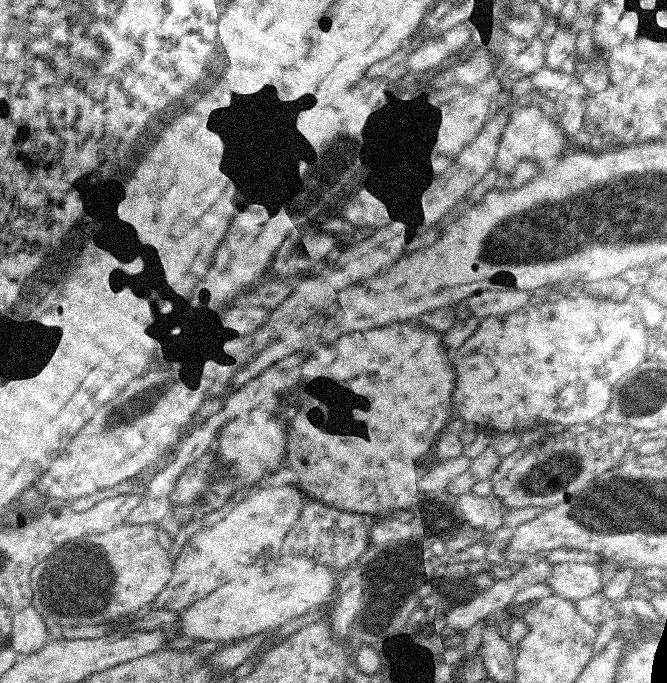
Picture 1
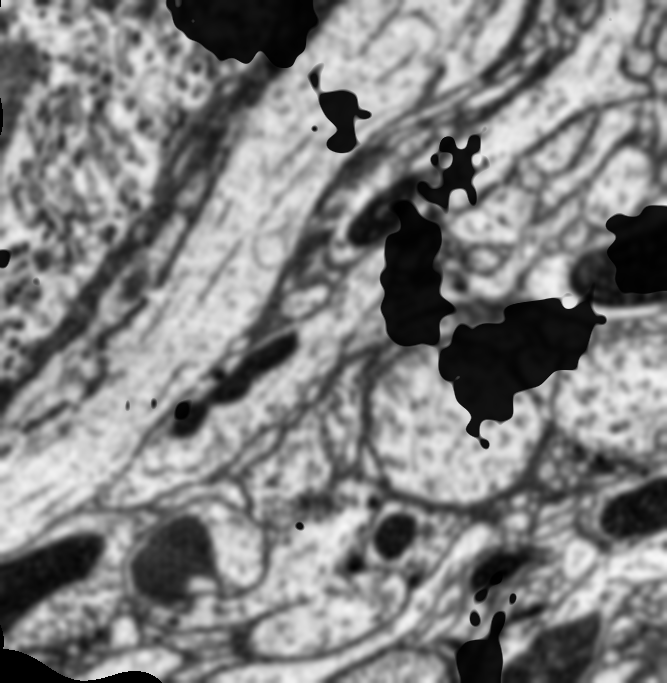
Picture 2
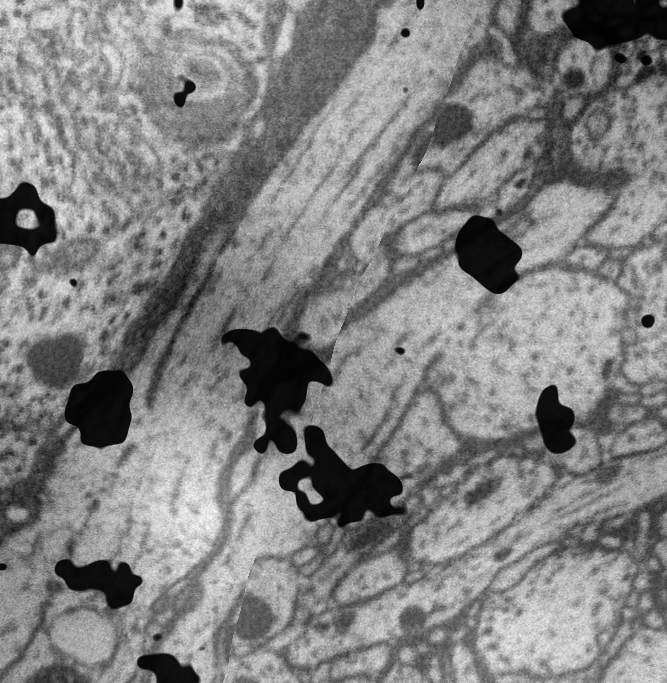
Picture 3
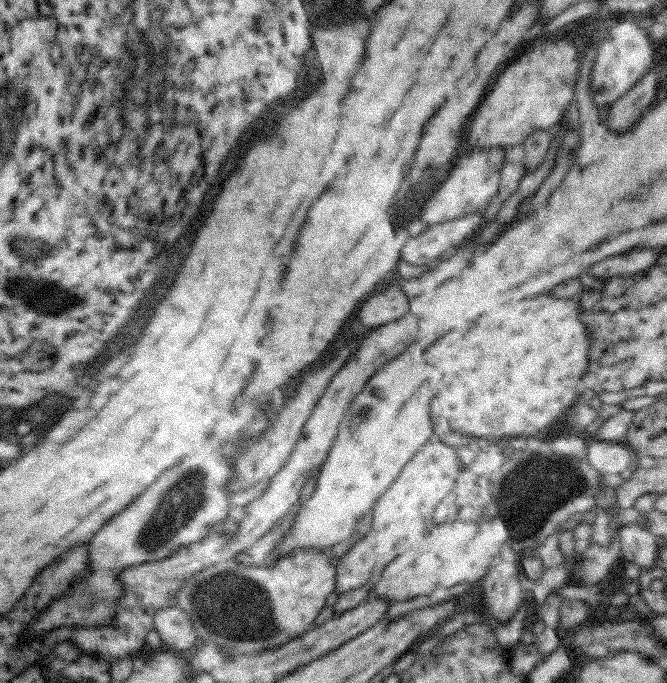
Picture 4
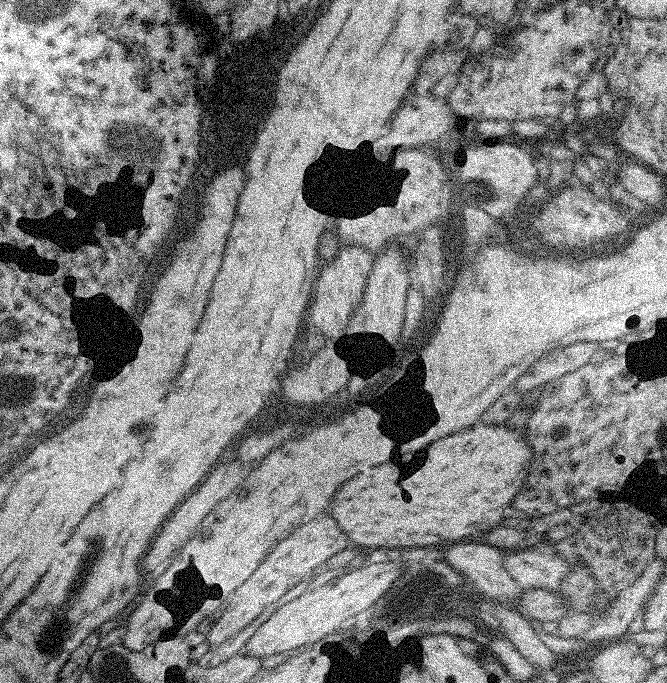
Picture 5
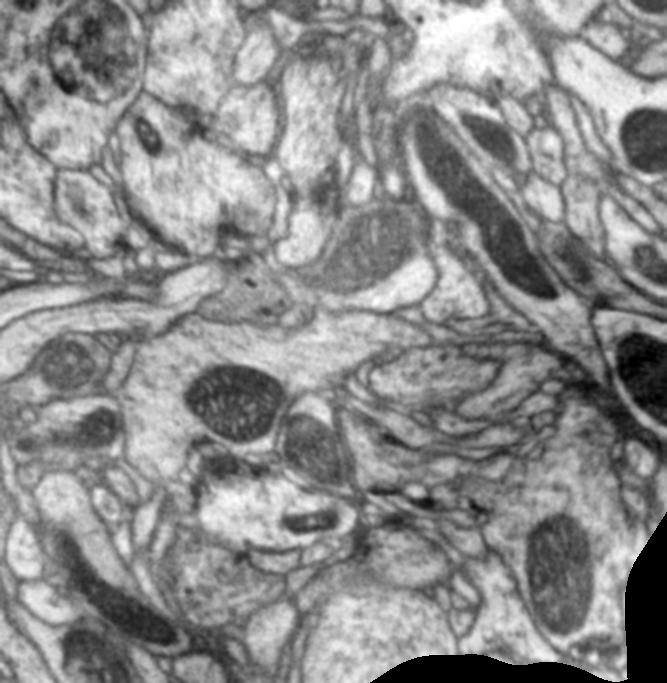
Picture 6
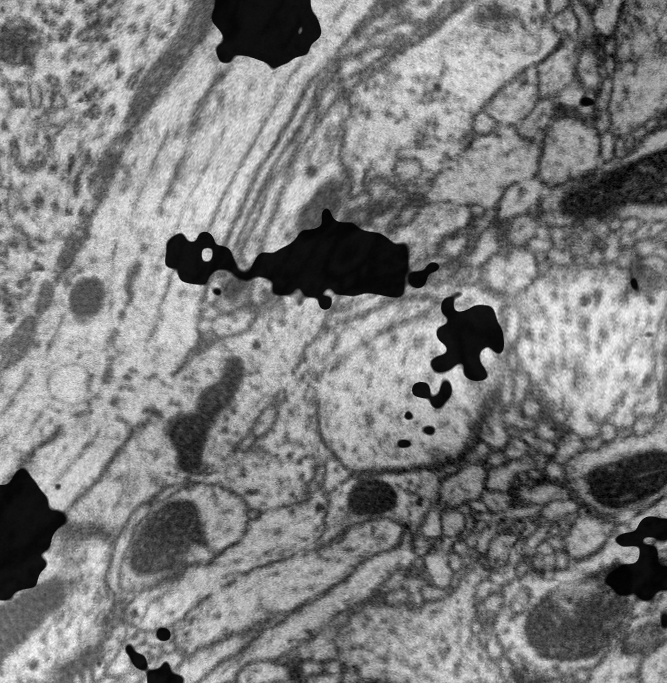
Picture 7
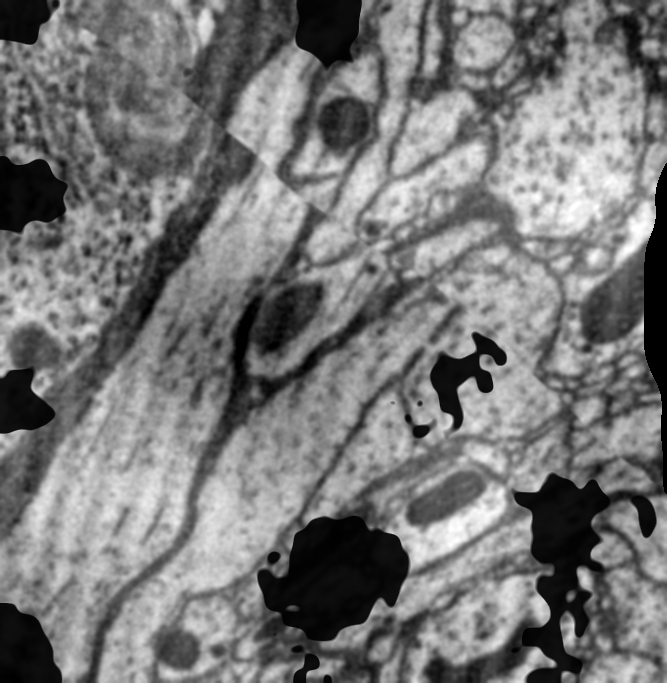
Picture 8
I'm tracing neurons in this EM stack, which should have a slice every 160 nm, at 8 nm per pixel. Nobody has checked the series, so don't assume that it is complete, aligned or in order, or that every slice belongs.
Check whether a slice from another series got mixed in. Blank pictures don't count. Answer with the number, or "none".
6

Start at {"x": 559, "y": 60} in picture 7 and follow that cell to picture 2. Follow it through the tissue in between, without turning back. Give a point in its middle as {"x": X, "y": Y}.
{"x": 614, "y": 125}

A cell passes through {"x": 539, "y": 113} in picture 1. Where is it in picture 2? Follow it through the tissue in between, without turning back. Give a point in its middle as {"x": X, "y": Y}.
{"x": 620, "y": 190}

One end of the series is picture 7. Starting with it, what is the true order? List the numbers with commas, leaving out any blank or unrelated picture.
7, 2, 1, 4, 5, 3, 8

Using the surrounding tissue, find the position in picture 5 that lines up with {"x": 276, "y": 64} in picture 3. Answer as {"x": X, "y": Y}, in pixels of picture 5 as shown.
{"x": 217, "y": 124}

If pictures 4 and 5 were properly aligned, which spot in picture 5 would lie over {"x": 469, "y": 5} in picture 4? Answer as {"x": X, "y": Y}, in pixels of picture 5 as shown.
{"x": 349, "y": 100}

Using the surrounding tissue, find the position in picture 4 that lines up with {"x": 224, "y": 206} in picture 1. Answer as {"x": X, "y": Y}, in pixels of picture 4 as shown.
{"x": 315, "y": 204}

